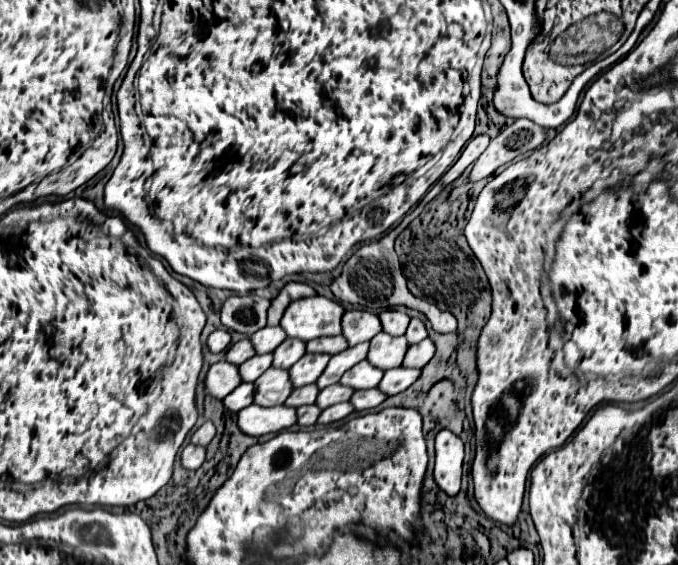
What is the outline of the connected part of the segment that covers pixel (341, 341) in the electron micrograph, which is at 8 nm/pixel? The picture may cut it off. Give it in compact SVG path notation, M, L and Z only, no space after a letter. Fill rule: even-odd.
M329 336L329 338L315 338L307 342L307 352L323 352L323 354L339 354L347 350L349 344L345 336Z

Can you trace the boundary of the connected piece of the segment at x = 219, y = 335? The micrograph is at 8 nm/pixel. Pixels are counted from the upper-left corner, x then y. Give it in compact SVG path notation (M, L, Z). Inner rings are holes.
M215 330L207 338L207 346L211 352L223 352L229 348L229 344L231 344L231 334L227 330Z

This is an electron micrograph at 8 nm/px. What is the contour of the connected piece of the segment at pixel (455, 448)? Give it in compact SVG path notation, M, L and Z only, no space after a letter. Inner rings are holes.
M441 430L435 438L435 452L435 482L449 496L455 496L461 490L465 444L451 430Z

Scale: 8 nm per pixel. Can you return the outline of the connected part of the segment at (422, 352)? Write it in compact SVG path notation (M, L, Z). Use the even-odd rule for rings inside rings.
M431 338L411 346L407 350L407 356L403 360L403 366L409 366L409 368L423 368L431 358L435 356L435 344Z

